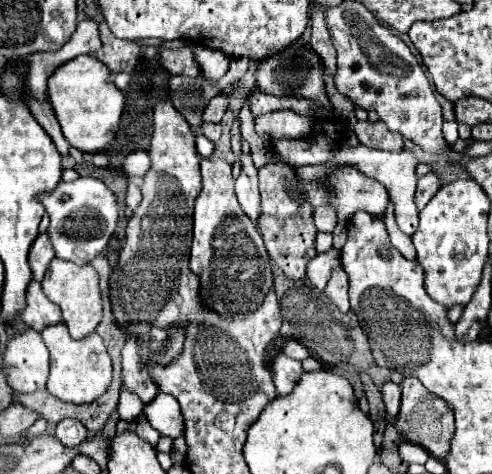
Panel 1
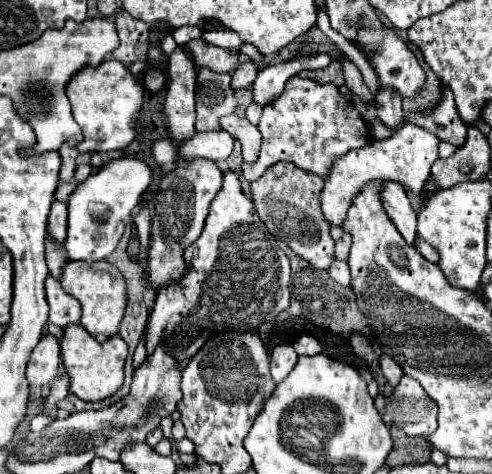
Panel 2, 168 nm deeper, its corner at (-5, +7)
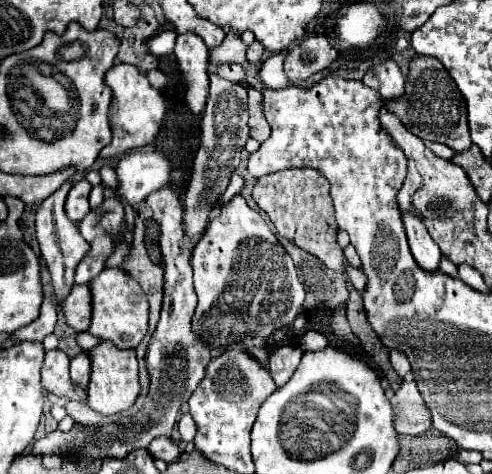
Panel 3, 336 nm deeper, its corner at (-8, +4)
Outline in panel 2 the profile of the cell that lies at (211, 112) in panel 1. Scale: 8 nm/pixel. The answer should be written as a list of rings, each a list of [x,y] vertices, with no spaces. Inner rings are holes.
[[[245,61],[245,63],[239,63],[231,81],[233,81],[233,91],[239,91],[239,89],[245,89],[249,87],[257,77],[257,65],[253,61]]]

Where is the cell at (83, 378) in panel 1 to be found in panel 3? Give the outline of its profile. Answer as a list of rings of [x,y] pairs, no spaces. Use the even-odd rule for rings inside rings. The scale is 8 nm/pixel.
[[[100,342],[96,348],[90,350],[90,358],[92,358],[92,374],[90,374],[90,384],[88,384],[90,408],[104,416],[112,416],[112,414],[128,410],[140,394],[136,352],[120,350],[112,342]]]

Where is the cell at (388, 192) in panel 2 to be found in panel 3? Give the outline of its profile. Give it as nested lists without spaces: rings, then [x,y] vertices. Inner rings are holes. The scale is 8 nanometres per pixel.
[[[404,214],[402,220],[404,220],[404,226],[406,226],[412,256],[418,262],[418,266],[424,268],[426,272],[440,270],[442,252],[436,246],[436,242],[430,238],[430,234],[426,232],[424,224],[414,214]]]

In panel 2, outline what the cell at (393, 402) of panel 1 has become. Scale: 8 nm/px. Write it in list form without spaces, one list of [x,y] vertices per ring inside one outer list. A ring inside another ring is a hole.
[[[387,355],[381,357],[381,371],[383,371],[385,379],[387,379],[393,387],[399,383],[399,379],[401,379],[401,375],[403,375],[401,367],[399,367],[391,357],[387,357]]]

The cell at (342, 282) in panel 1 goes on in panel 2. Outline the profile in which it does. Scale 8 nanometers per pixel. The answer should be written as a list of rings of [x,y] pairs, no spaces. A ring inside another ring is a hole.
[[[335,259],[333,265],[327,269],[327,273],[331,275],[333,281],[341,283],[343,287],[349,287],[349,285],[351,285],[351,283],[349,283],[349,267],[347,267],[347,261],[339,261],[339,259]]]

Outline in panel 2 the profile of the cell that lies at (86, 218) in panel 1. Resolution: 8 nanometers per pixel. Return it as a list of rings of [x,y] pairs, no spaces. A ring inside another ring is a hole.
[[[115,159],[109,165],[101,167],[97,173],[91,173],[85,181],[77,185],[77,189],[67,199],[67,239],[65,251],[69,259],[81,259],[85,263],[95,263],[107,259],[117,247],[127,215],[131,217],[133,207],[141,201],[141,195],[151,183],[151,169],[145,161],[139,159]]]

